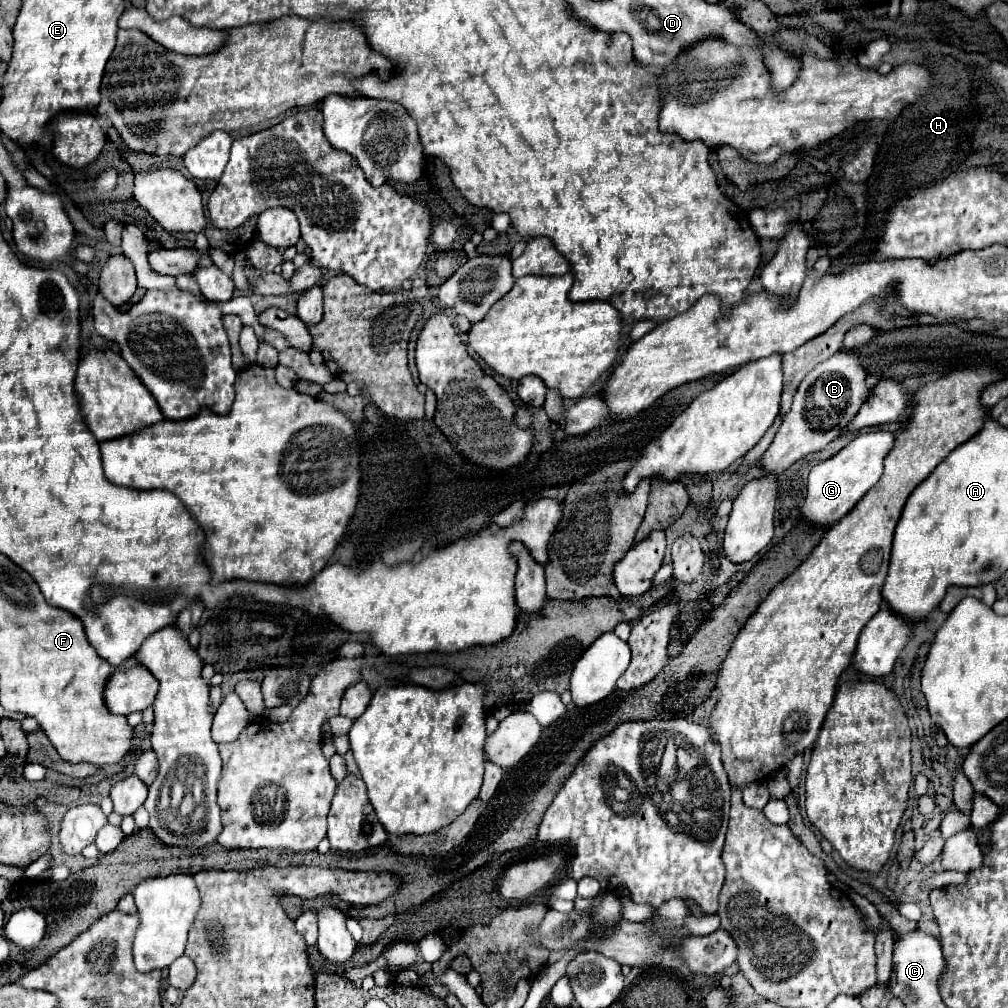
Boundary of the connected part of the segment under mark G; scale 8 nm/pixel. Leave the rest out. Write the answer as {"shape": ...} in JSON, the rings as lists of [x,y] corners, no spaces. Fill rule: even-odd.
{"shape":[[[869,431],[859,433],[849,445],[845,445],[837,455],[823,463],[817,463],[809,473],[807,499],[801,507],[801,515],[811,525],[833,525],[843,515],[847,515],[855,503],[879,481],[883,473],[883,459],[891,451],[895,435],[889,431]]]}

